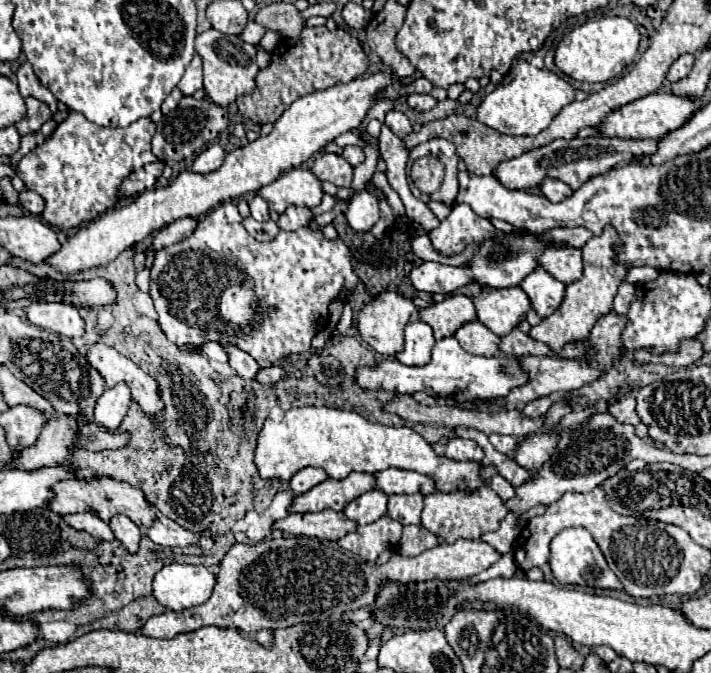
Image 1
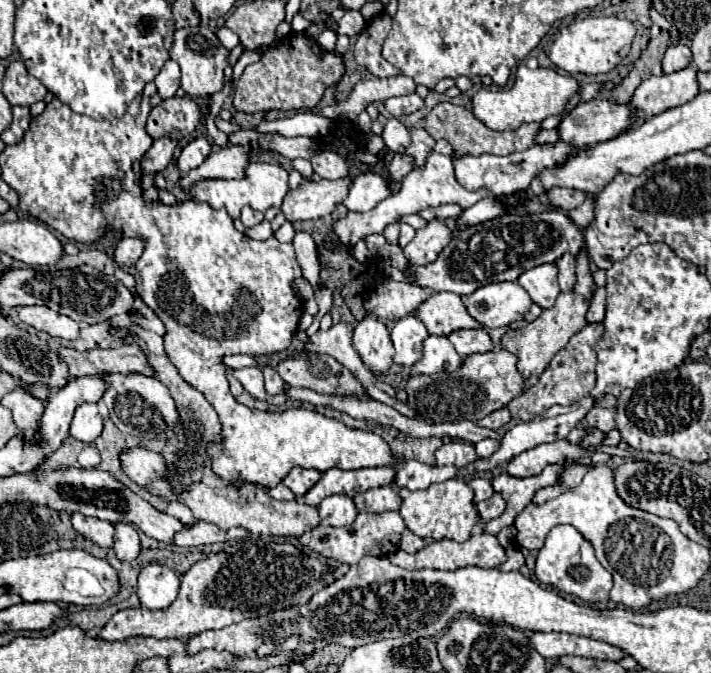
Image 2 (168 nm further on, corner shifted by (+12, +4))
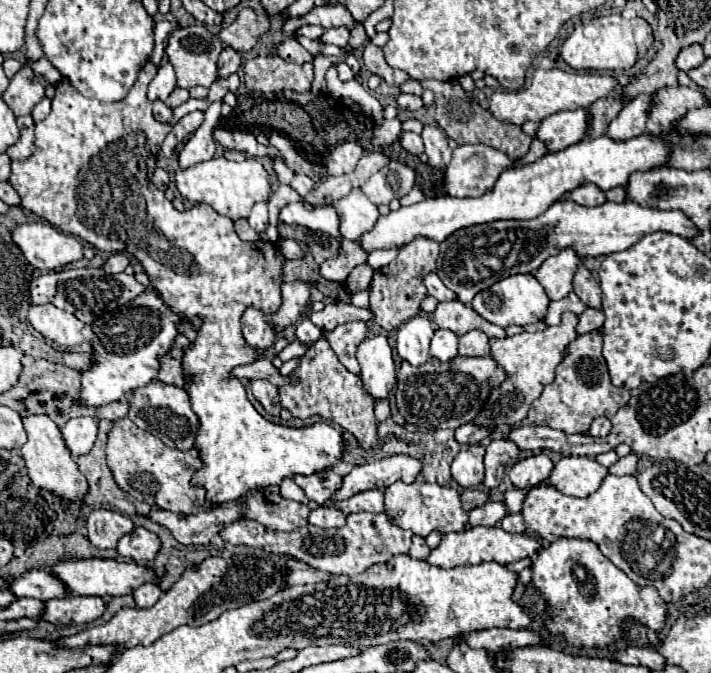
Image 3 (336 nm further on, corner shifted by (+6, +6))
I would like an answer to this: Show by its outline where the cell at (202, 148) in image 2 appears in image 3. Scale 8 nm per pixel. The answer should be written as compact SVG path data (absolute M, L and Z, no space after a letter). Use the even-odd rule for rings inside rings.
M216 101L212 103L206 110L206 119L202 123L202 127L198 131L194 131L194 135L188 139L188 143L184 145L184 149L178 155L178 163L182 169L192 167L196 163L202 161L210 161L216 153L216 143L214 143L213 131L214 125L220 119L220 107L222 103Z

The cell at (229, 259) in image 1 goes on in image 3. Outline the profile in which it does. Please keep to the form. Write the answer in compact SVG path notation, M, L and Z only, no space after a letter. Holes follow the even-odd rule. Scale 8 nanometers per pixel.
M146 61L146 65L142 65L142 69L138 71L138 81L132 85L130 93L122 101L114 101L110 105L102 105L100 101L82 97L66 79L56 83L52 111L44 121L36 123L36 153L22 163L12 163L10 185L20 195L20 205L24 209L46 219L60 231L78 235L100 251L128 253L136 257L144 265L146 275L150 277L150 289L160 291L164 303L170 305L176 313L186 317L204 315L206 321L198 331L198 339L184 353L184 371L190 373L188 395L192 411L200 417L200 433L196 437L194 449L198 451L202 467L194 471L192 485L206 489L206 503L202 505L202 509L210 509L216 503L220 505L236 501L248 495L252 489L280 485L286 477L318 473L340 461L344 443L342 433L336 431L330 423L314 423L310 427L292 429L264 419L248 401L242 383L228 377L234 367L252 363L256 359L254 349L242 337L240 315L250 305L256 305L266 313L272 313L280 307L280 269L284 257L276 251L272 243L266 243L264 255L258 249L258 243L242 241L234 231L234 223L228 217L218 215L210 205L194 205L192 209L180 213L172 207L164 193L154 187L152 173L156 169L156 155L172 125L190 111L206 111L210 103L222 101L226 91L236 91L240 87L238 73L230 75L228 79L218 79L214 81L214 85L208 87L206 99L188 99L174 109L174 121L170 125L162 125L154 119L152 103L146 97L146 87L156 75L156 71L156 65L152 61Z

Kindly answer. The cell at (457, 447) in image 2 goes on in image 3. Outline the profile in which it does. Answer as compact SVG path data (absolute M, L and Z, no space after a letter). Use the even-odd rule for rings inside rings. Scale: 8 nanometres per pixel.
M460 451L452 461L452 479L464 489L476 489L484 481L484 463L480 455Z

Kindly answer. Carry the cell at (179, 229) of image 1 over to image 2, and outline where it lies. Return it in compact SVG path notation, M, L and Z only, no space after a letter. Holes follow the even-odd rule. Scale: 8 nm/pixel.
M128 237L128 239L122 239L122 241L118 241L118 247L116 247L116 253L114 253L114 259L118 261L118 265L120 267L132 267L138 259L140 259L140 255L142 255L142 251L144 251L144 239L140 239L140 237Z

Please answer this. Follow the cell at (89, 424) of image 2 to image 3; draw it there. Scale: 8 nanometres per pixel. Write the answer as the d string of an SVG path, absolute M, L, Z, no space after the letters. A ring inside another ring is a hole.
M74 417L60 431L72 457L80 457L80 455L90 453L96 441L98 425L96 425L96 419L92 417Z

